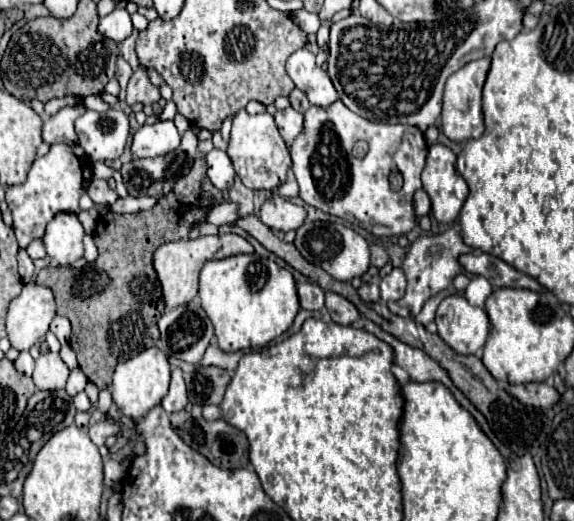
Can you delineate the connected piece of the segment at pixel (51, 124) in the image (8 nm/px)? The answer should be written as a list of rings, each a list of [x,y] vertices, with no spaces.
[[[83,105],[65,107],[53,117],[45,119],[43,123],[43,141],[49,145],[53,143],[65,143],[65,145],[75,145],[77,143],[77,133],[73,129],[75,119],[84,113],[86,108]]]

